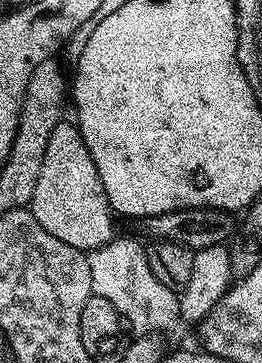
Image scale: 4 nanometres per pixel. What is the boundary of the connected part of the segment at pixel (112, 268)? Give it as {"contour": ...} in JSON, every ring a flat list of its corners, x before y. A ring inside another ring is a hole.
{"contour":[[117,237,111,242,102,247,98,247,87,253,89,260,89,280,90,291,98,298,108,300,114,308,116,308,118,314,122,320,128,326,134,330,133,333,137,335,154,334,162,330,164,332,170,332,181,327,181,314,179,312,179,304,177,293,170,290,167,286,160,284,158,280,151,274,151,269,148,268,147,254,145,243,132,238]]}

